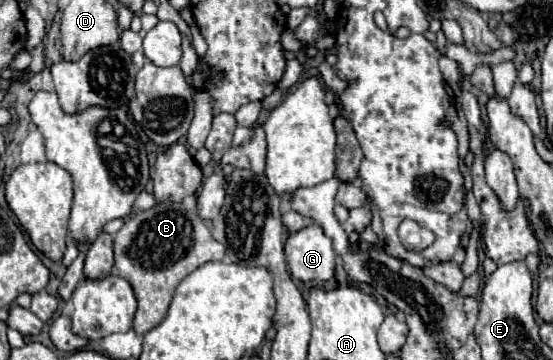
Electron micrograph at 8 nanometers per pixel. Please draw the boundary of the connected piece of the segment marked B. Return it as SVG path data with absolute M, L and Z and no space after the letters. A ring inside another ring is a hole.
M158 203L148 211L136 213L122 225L114 235L114 257L116 275L132 285L138 299L134 331L144 335L164 319L178 283L208 261L222 261L224 245L218 243L208 225L182 203Z

